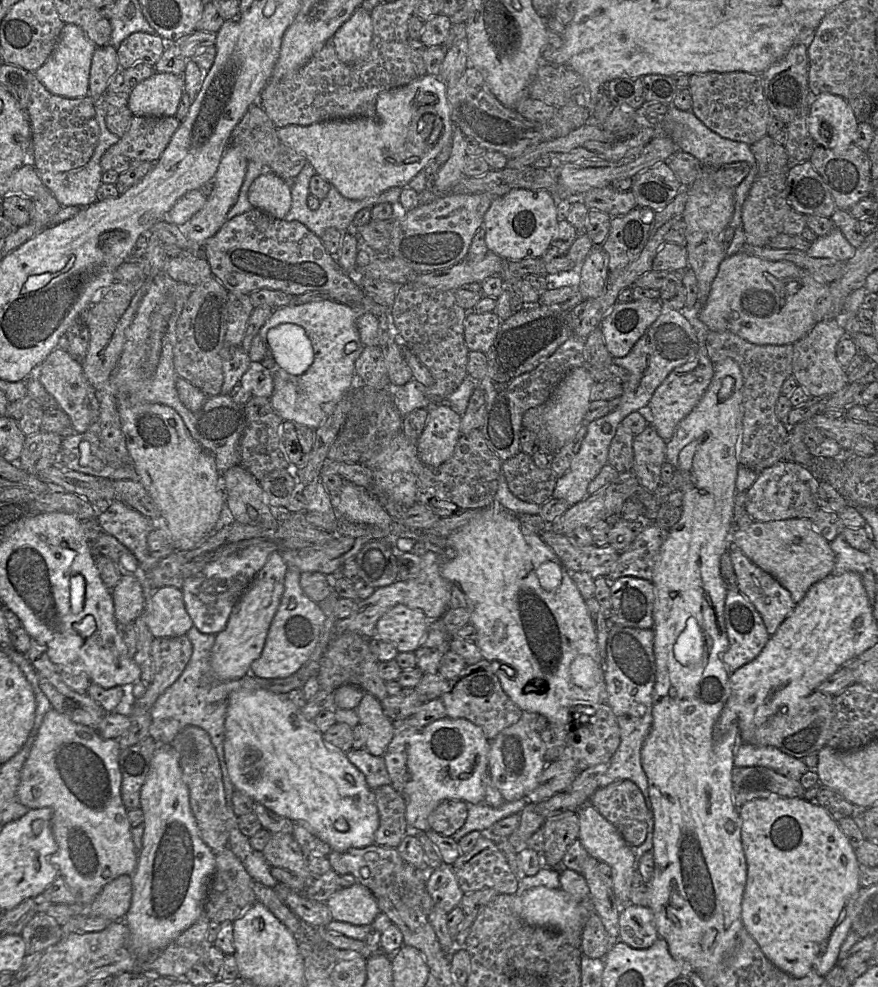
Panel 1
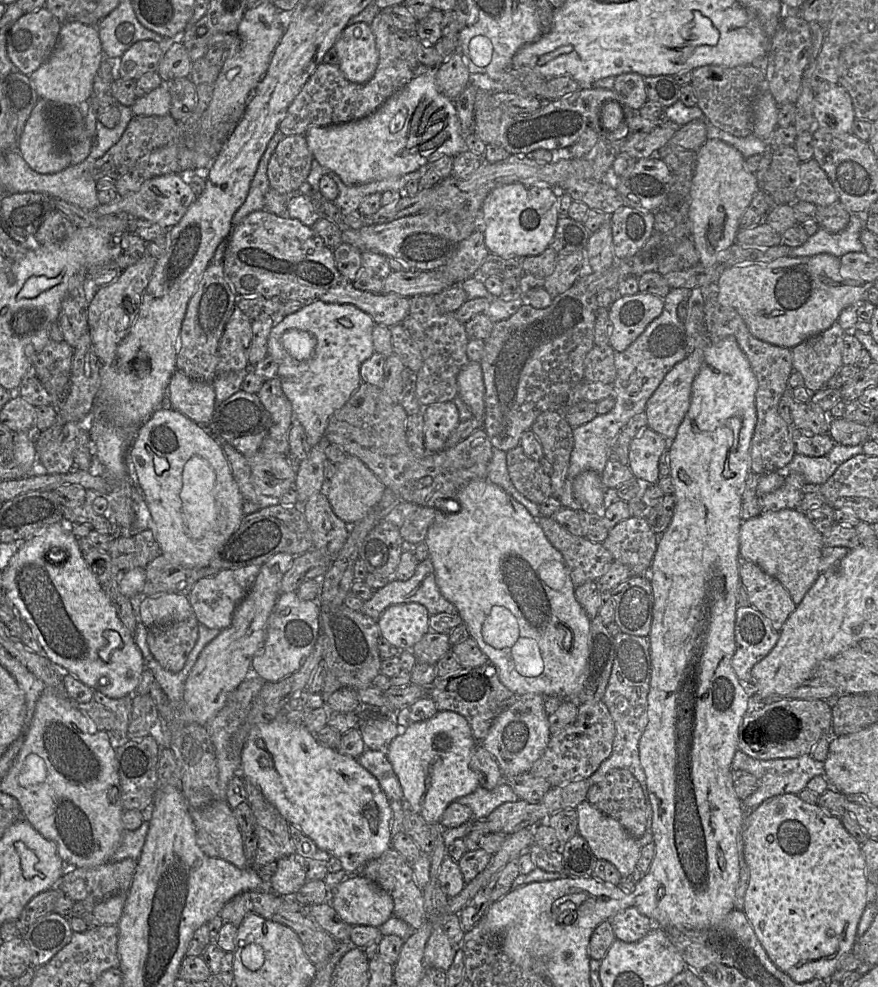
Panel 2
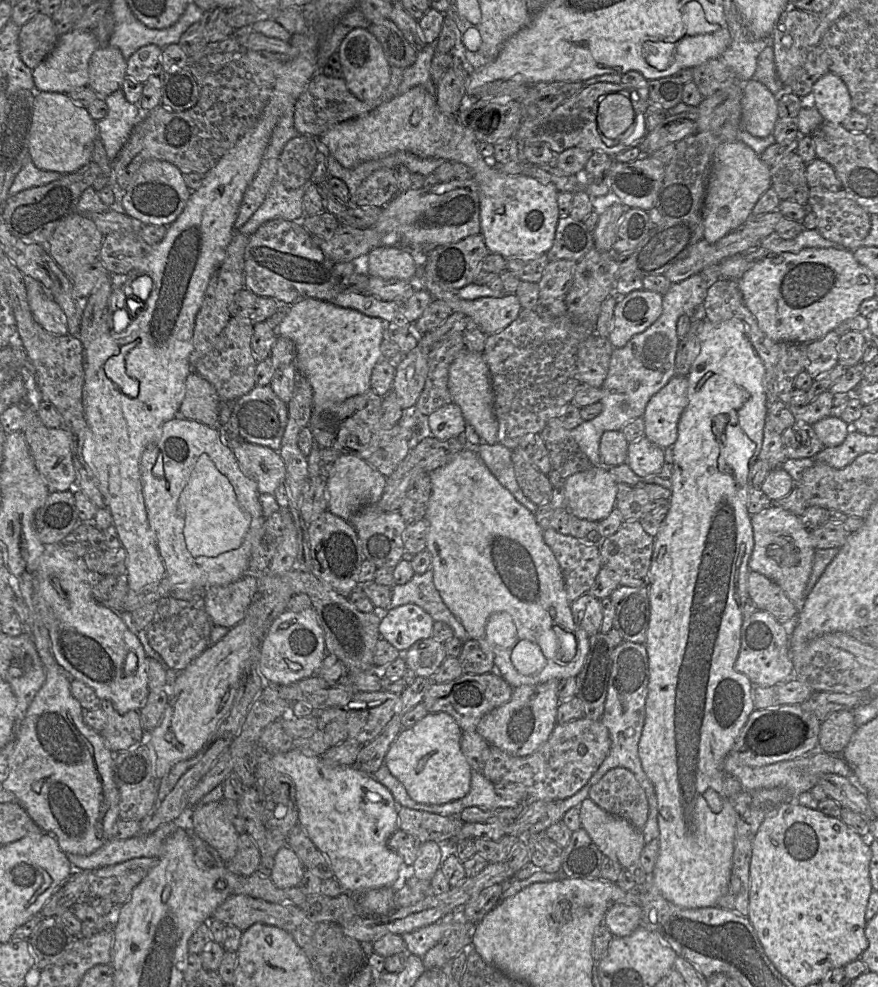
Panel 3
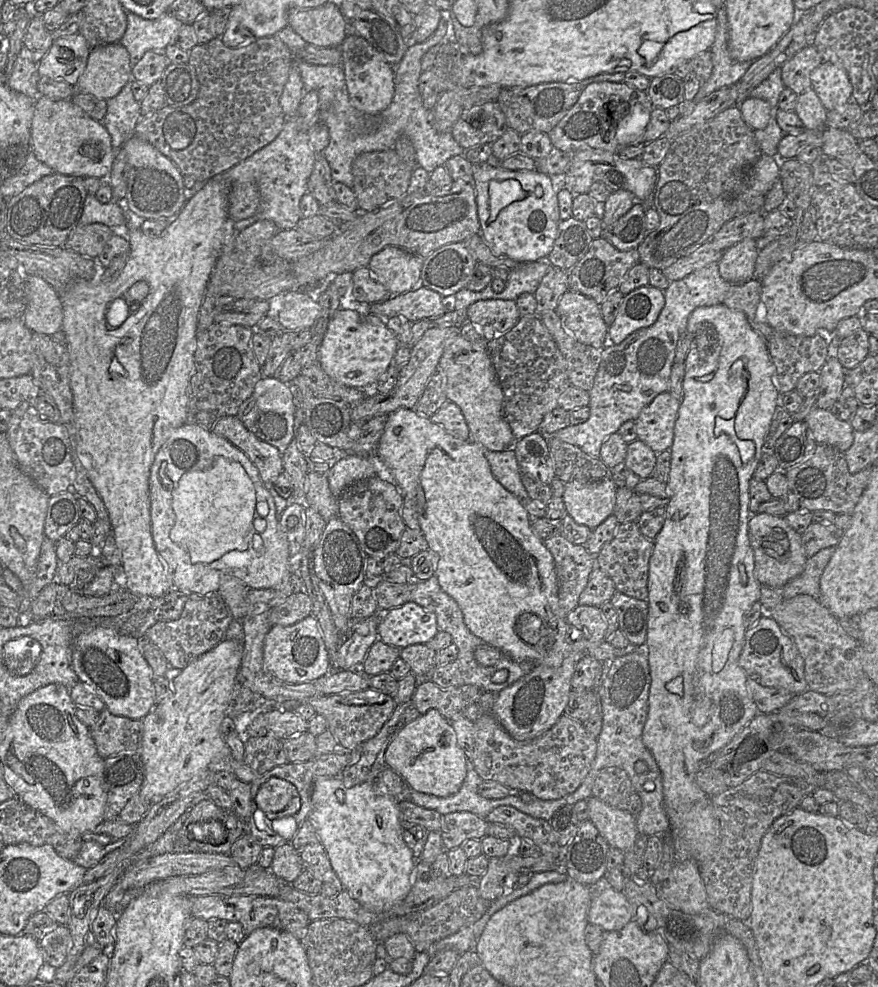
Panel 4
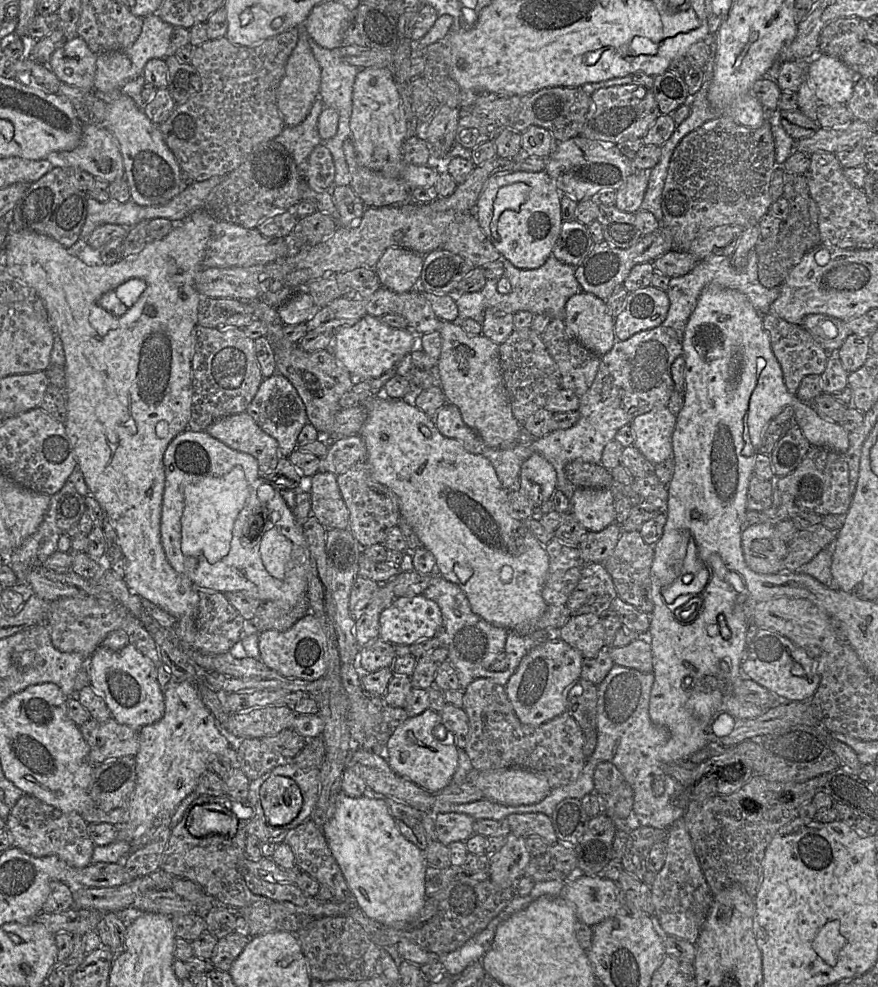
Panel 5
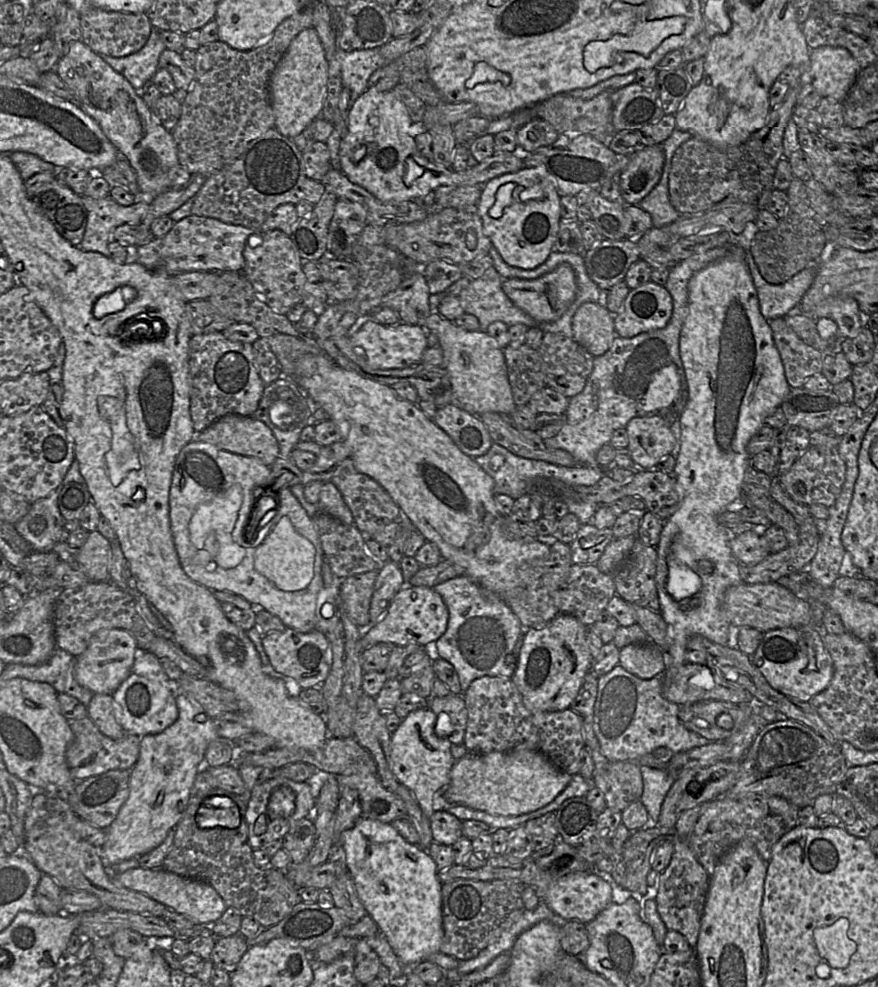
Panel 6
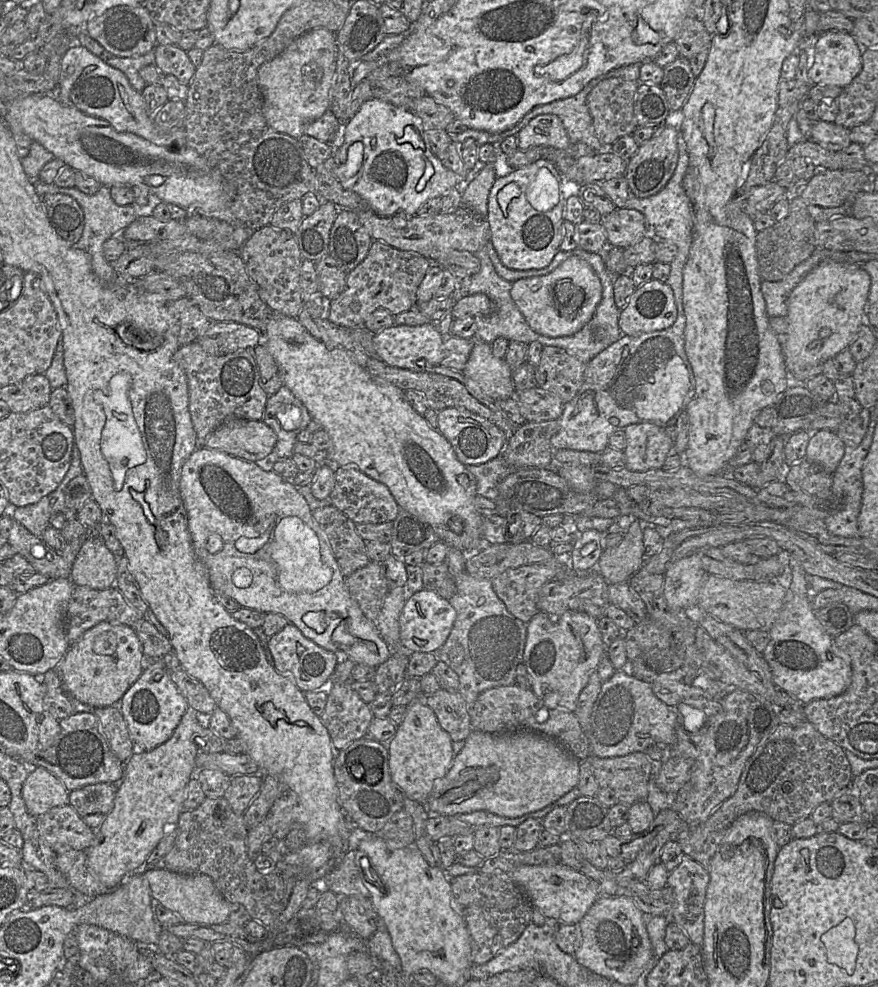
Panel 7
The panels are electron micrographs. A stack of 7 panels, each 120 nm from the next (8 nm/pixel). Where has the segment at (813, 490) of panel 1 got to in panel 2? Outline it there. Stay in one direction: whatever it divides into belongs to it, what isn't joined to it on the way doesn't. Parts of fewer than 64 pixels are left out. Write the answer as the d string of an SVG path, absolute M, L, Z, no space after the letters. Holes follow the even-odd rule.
M785 473L782 487L772 493L758 497L763 512L775 512L782 509L797 509L802 499L804 478L798 473Z

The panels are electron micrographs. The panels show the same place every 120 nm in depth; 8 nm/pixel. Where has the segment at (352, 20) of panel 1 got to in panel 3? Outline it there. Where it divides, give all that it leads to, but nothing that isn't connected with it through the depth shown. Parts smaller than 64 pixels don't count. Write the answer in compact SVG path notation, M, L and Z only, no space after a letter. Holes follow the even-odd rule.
M355 28L345 36L337 53L341 62L343 79L349 91L364 102L371 102L380 97L390 82L391 65L377 38L368 29Z

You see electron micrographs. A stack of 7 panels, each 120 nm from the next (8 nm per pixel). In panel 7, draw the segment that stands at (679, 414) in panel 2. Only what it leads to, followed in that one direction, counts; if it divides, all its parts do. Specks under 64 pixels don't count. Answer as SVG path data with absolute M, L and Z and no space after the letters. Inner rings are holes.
M654 422L630 424L624 431L625 467L631 471L661 469L666 458L673 452L674 441L666 434L665 428Z

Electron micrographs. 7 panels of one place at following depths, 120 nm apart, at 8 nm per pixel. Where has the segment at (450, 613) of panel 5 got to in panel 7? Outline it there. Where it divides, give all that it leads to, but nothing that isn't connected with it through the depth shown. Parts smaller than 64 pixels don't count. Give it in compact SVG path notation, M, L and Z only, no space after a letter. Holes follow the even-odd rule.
M449 548L445 563L454 577L456 592L449 599L457 616L445 644L435 651L438 660L450 666L459 677L459 692L472 707L485 690L516 683L516 668L523 663L527 624L511 614L495 593L490 579L478 579L465 570L468 554Z

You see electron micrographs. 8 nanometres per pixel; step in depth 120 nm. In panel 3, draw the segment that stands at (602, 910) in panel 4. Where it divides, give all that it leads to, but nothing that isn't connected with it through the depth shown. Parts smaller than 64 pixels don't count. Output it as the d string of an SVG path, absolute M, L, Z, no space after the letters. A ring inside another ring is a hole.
M616 903L605 914L603 924L615 937L631 935L641 925L642 909L639 905Z

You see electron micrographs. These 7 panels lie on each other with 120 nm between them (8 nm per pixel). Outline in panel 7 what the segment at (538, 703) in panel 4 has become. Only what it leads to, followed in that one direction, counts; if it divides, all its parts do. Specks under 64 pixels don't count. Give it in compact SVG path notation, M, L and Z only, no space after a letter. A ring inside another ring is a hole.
M573 610L559 616L539 611L527 623L523 664L530 676L532 691L548 708L575 711L581 691L607 651L597 620L587 613Z

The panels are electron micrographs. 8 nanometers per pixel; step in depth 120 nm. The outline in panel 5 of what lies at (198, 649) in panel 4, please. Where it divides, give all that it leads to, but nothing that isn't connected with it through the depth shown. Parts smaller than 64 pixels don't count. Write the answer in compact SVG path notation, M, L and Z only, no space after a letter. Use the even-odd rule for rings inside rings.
M198 589L198 594L199 594L199 603L197 610L195 612L195 615L185 615L182 616L181 618L178 618L177 622L175 623L175 626L173 628L165 628L165 629L173 629L175 634L183 639L184 641L194 645L198 649L200 649L203 652L206 653L212 653L212 654L220 654L220 653L225 653L230 650L230 648L237 642L241 641L240 634L242 630L243 623L245 619L240 615L240 613L230 604L230 602L227 600L226 596L224 593L221 593L219 591L213 590L213 589Z

